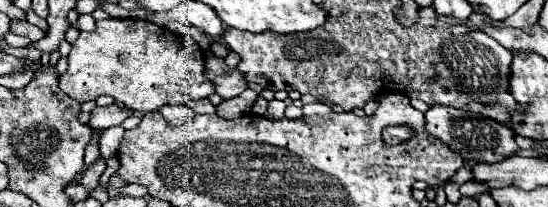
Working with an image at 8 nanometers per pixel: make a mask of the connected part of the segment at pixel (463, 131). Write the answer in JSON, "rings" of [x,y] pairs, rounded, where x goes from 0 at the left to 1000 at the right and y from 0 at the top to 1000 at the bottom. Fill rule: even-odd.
{"rings":[[[792,507],[777,536],[777,623],[781,623],[781,643],[807,671],[818,710],[825,710],[828,739],[836,739],[850,778],[912,787],[945,729],[934,623],[927,623],[916,594],[891,575],[883,556],[854,546],[843,527],[818,517],[818,507]]]}

